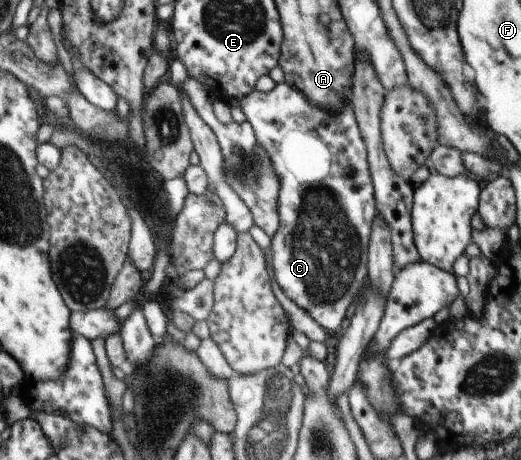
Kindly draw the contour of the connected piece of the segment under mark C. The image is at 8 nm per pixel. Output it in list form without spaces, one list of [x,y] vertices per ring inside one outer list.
[[[284,82],[276,83],[273,90],[267,93],[254,89],[237,99],[236,104],[252,125],[258,144],[267,150],[280,179],[280,226],[271,240],[274,277],[295,305],[306,311],[330,335],[336,336],[343,319],[349,316],[347,310],[351,309],[353,301],[367,283],[367,250],[372,221],[377,212],[367,150],[350,97],[346,97],[338,114],[332,114],[309,103],[303,93]]]

